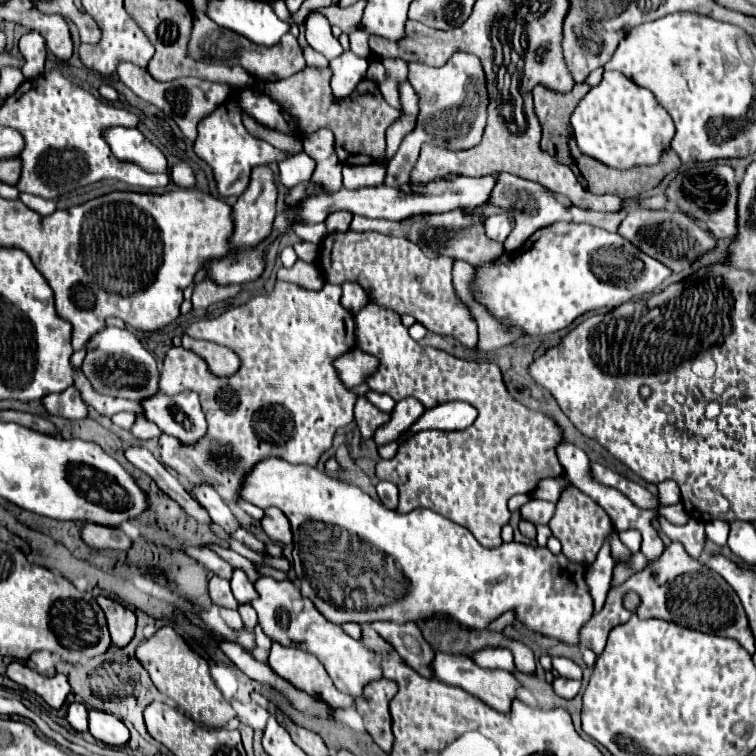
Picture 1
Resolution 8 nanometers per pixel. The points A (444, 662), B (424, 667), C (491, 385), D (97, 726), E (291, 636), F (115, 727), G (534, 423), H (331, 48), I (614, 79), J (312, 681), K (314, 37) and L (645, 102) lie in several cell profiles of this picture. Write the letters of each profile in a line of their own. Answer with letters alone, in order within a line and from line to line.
A
B
C G
D F
E
H K
I L
J

